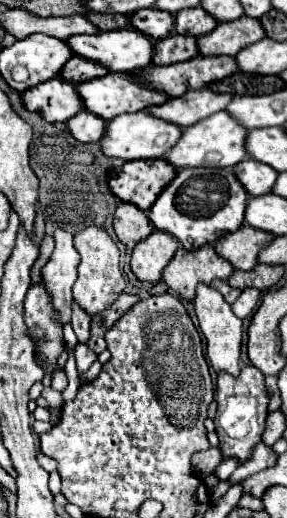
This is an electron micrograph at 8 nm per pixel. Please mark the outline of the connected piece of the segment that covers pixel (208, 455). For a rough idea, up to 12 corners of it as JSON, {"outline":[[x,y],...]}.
{"outline":[[219,447],[197,451],[191,465],[205,479],[221,463]]}

